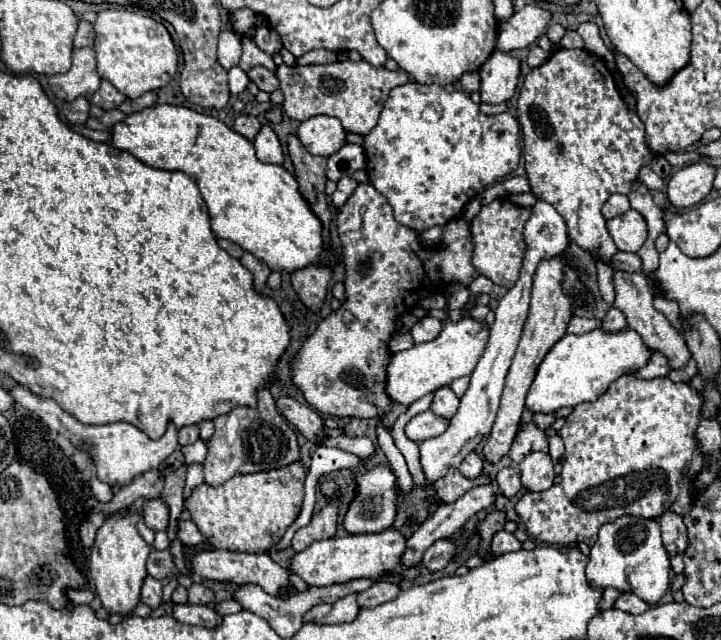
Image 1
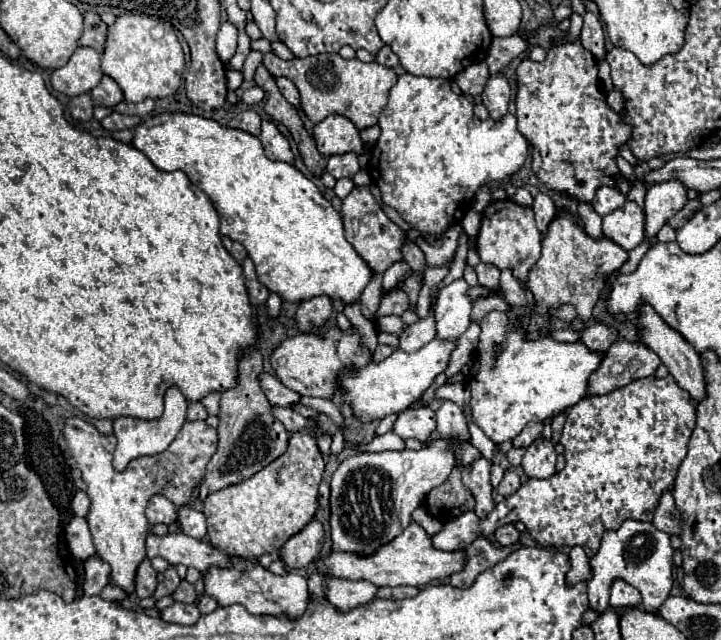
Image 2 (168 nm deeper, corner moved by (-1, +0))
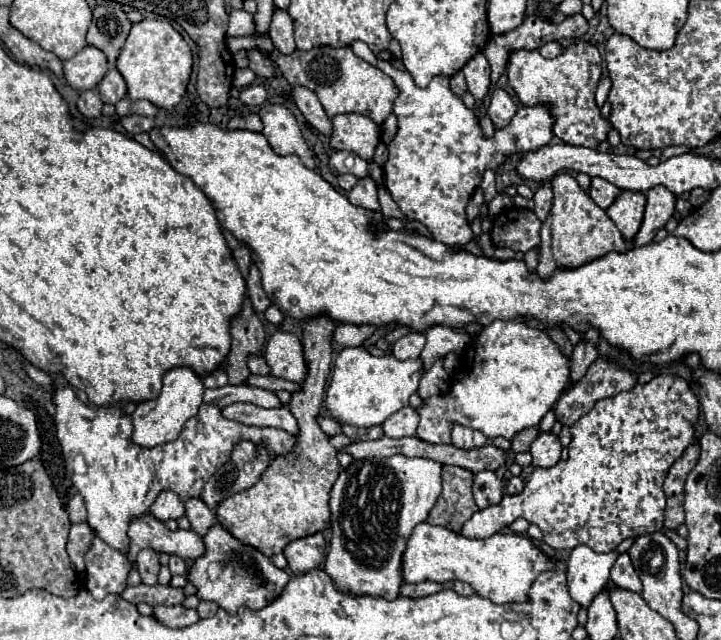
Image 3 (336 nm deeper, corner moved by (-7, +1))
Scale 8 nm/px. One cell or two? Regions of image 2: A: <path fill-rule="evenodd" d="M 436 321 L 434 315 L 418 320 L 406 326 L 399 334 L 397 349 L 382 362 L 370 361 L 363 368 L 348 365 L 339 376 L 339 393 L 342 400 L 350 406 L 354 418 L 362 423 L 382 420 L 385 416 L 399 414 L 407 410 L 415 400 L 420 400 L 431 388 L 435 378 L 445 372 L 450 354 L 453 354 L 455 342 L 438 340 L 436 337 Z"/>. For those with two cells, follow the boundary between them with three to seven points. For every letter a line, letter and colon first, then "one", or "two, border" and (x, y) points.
A: two, border (436, 337), (417, 350), (408, 352), (396, 349)

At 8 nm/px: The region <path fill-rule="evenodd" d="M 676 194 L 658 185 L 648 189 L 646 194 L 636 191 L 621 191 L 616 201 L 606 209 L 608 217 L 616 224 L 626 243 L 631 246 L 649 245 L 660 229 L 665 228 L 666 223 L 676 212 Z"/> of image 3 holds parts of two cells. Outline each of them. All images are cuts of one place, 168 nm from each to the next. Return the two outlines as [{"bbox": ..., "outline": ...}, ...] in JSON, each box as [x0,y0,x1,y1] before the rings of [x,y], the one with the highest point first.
[{"bbox":[633,185,676,246],"outline":[[[664,185],[652,187],[646,192],[646,208],[644,221],[640,231],[634,237],[633,246],[649,245],[660,229],[665,228],[666,223],[676,212],[676,194],[665,188]]]},{"bbox":[606,191,646,247],"outline":[[[621,191],[616,201],[606,209],[608,217],[616,224],[629,247],[640,231],[644,221],[646,194],[636,191]]]}]

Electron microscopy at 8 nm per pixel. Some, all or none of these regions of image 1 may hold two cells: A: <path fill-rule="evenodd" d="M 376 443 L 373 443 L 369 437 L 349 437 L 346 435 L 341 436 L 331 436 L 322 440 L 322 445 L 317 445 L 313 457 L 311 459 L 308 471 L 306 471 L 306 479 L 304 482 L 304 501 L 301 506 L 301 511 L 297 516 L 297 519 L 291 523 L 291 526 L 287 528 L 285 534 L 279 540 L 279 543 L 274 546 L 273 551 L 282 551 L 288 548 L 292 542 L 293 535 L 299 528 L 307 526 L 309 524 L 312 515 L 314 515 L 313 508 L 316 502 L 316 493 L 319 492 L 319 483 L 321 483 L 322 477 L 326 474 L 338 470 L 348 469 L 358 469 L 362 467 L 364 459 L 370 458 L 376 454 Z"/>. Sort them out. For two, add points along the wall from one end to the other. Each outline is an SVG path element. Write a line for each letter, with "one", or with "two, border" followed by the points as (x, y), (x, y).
A: two, border (322, 445), (345, 449), (363, 459)

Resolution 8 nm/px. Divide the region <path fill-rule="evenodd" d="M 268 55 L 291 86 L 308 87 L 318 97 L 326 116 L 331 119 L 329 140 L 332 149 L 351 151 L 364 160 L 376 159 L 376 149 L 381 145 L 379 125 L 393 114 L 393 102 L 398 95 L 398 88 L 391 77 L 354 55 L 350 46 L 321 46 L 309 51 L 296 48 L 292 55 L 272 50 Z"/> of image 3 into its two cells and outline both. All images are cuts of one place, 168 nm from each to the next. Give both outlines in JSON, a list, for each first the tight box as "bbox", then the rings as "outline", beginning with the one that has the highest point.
[{"bbox":[268,46,398,126],"outline":[[[321,46],[309,51],[299,51],[296,48],[292,55],[283,55],[280,51],[272,50],[268,55],[291,86],[308,87],[314,92],[326,116],[331,120],[340,114],[360,113],[379,126],[393,114],[393,102],[398,95],[394,80],[375,65],[354,55],[350,46]]]},{"bbox":[330,113,380,160],"outline":[[[347,113],[332,118],[330,147],[351,151],[364,160],[376,159],[375,152],[380,142],[380,126],[360,113]]]}]

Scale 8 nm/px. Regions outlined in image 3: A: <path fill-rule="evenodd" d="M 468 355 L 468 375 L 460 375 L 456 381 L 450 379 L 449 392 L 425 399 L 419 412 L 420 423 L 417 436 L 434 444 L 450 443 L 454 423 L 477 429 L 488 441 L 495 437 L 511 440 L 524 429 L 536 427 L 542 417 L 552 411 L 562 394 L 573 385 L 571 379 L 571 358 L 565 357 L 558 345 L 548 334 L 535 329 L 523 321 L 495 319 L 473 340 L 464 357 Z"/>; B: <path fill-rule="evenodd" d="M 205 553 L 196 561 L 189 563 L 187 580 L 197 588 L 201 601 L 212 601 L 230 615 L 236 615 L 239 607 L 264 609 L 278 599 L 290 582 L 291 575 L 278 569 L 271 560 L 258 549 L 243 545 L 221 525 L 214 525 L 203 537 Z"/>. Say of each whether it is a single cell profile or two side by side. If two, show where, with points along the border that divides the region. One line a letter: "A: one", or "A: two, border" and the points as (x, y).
A: one
B: one

